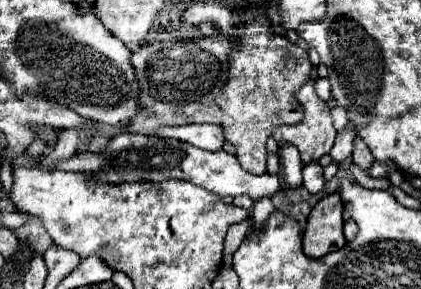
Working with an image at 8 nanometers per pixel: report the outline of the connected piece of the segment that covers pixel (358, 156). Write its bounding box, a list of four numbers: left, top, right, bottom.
[353,136,375,172]

